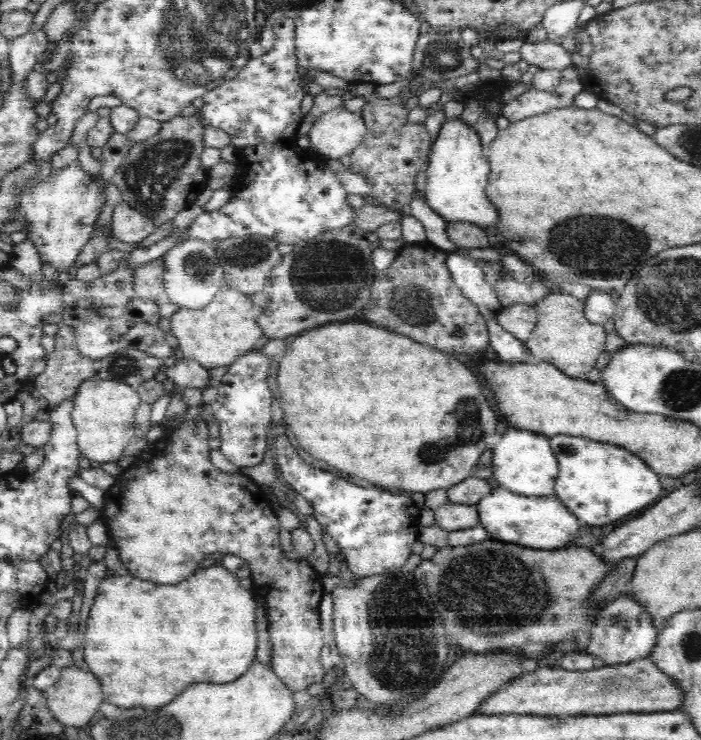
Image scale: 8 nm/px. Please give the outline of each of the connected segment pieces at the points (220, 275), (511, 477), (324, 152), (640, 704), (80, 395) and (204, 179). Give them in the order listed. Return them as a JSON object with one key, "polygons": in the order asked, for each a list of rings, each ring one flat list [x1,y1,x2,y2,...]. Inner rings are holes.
{"polygons":[[[184,240,176,243,162,256,164,260,165,299,177,304,179,308,200,310,208,306,218,292,225,287,224,270,220,267,214,244,201,240]],[[508,428,493,450,493,477,500,488,524,496,554,496,559,464,549,443,549,437,524,429]],[[342,106,321,114,310,128,311,149,327,159,339,160,362,143,367,133,361,113]],[[649,657,636,659,627,663,605,665,586,671,568,671,564,668,532,669,522,677,505,685,498,693,488,696,476,708,478,715,534,715,545,717,563,717,574,715,612,715,618,713,651,713,676,711,684,702,682,688,673,682]],[[85,380,77,390,71,410,81,456,100,463,116,463,134,438,136,410,141,398,129,384,115,380]],[[198,114,188,117,178,115,161,126,155,136,132,146,109,181,118,187,123,202,151,220,155,229,190,206,193,197,206,188,210,178,209,168,202,166,200,161,200,154,205,149,201,117]]]}

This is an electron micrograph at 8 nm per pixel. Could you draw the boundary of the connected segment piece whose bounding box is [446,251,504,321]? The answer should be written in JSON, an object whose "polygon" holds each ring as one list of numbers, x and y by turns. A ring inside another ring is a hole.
{"polygon":[[453,251,446,257,446,265,453,281,461,288,464,296,479,308,480,314,487,321,497,318,504,307,475,260,462,252]]}

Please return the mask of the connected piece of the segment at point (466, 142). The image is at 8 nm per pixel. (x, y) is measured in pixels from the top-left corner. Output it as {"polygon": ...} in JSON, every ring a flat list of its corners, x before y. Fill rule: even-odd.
{"polygon":[[460,116,445,121,438,133,438,138,433,142,431,148,428,166,426,166,426,203,445,221,469,222,470,224,477,224,483,229,496,228,500,214,498,214,498,210,494,208,485,194,491,167,486,156,486,149,482,146,478,133,474,128,464,123]]}

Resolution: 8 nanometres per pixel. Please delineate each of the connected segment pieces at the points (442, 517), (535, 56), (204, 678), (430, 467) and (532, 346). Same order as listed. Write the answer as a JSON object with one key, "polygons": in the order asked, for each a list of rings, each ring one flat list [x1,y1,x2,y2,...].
{"polygons":[[[449,502,433,509,435,524,447,531,474,528,480,525,479,514,475,505]],[[548,40,539,43,524,43,519,50,522,61,529,65,536,65,540,69,562,70,564,72,572,66,571,52,566,50,561,43]],[[212,565,205,569,198,568,198,570,188,576,186,580,169,585,140,580,131,574,125,576,114,574,111,577,106,577,98,585,98,592,94,597,94,604,92,604,90,616,86,622,86,631,84,632,81,647,84,649,85,660,89,667,88,672,96,676,98,681,102,682,101,686,102,692,104,692,104,700,106,700,106,702,112,702,112,704,116,704,116,706,122,706,122,708,134,708,134,706,158,708,158,706,164,706,164,704,168,704,170,700,174,700,186,686,196,684,196,682,214,682,214,684,232,683,248,672,257,658,257,610,255,592,242,587,240,579,223,566]],[[336,322,336,324,324,324,320,328,308,330,306,334,298,336,288,346,288,350,284,352,284,358,279,364,278,386,282,392,280,406,284,412,286,424,296,434,302,450,312,454,314,458,328,462,330,466,336,466,342,472,348,472,348,474,358,476,362,480,370,480,378,486,392,488,396,492,426,493,439,488,448,489,470,477,480,454,486,450,486,443,482,441,481,437,496,434,496,424,501,419,500,416,496,415,496,410,490,404,490,400,486,398,484,388,482,388,482,384,480,384,480,380,472,367,458,362,458,358,452,358,452,354,444,354,440,350,428,348,426,344,418,344,406,336,398,336,394,332,388,332,384,328,376,328,376,326,370,326,364,322]],[[552,292,547,294,532,306,537,315,537,325,525,341,525,346,530,351,529,358,533,362,546,362,559,368,564,374,572,378,583,378,595,365,598,355,605,350,607,340,606,328,602,324,594,324,585,318,585,302,578,300,570,293]]]}

